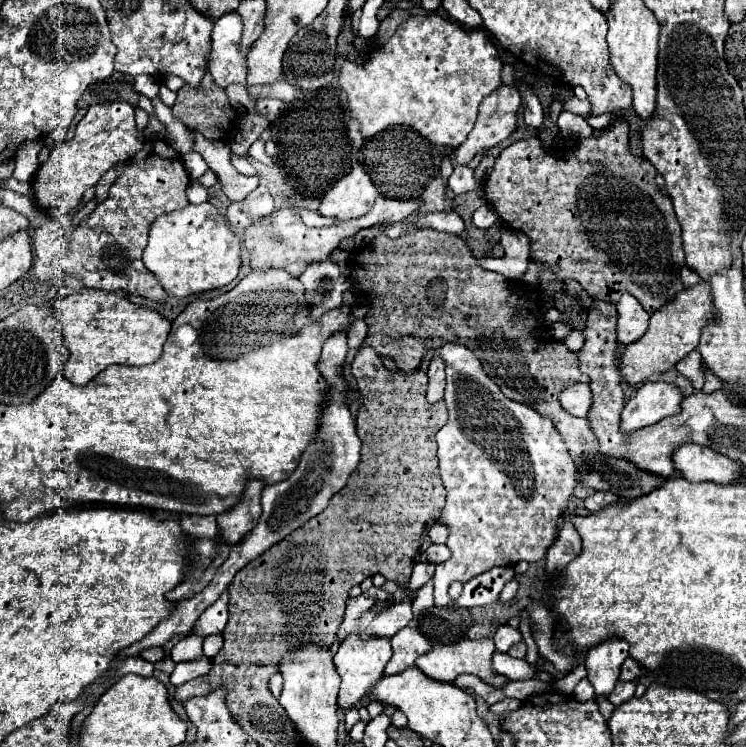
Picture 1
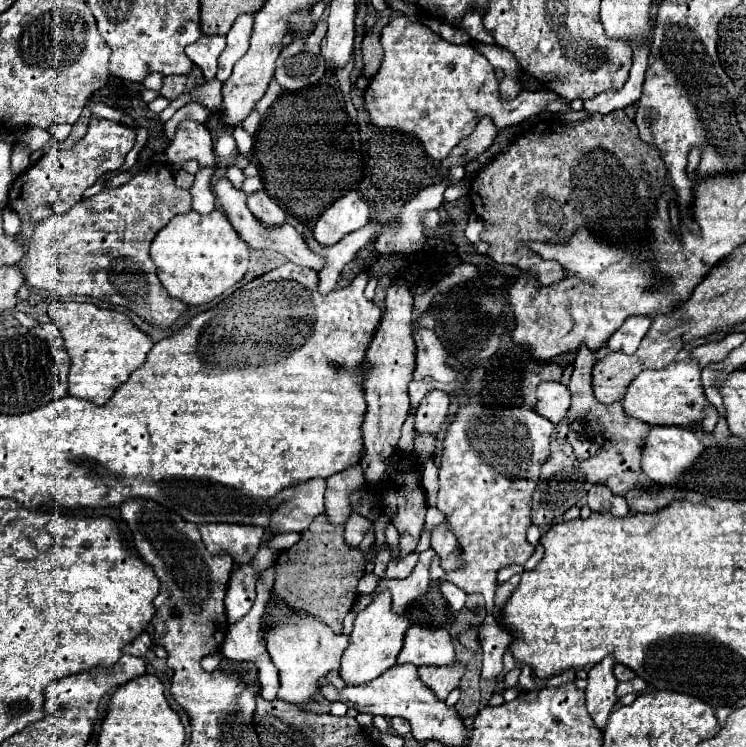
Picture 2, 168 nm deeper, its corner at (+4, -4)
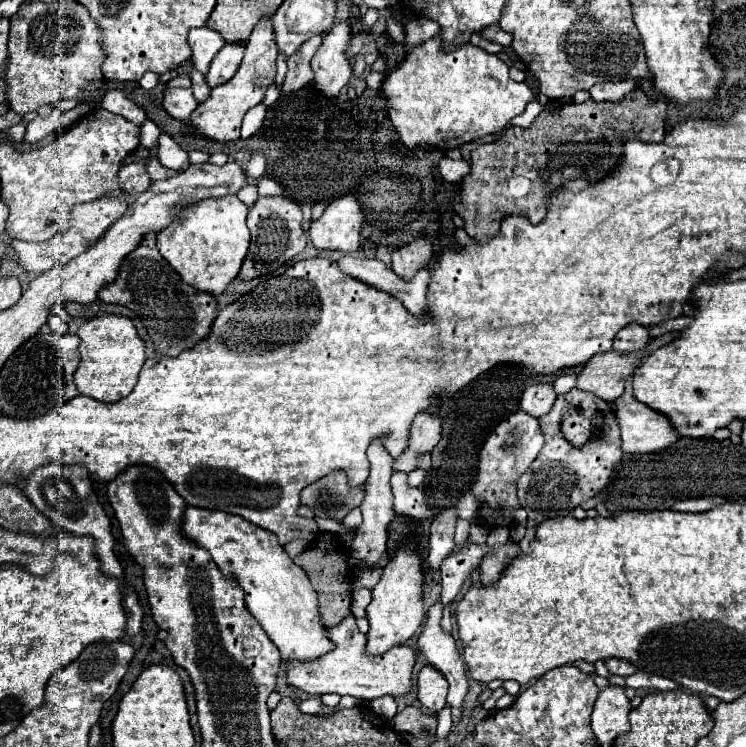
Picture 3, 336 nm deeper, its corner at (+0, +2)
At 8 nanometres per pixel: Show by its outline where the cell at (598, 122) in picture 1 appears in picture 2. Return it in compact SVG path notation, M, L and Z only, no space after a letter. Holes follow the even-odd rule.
M396 17L384 27L382 47L382 65L364 93L364 109L368 111L370 125L416 135L426 153L436 161L448 157L448 153L474 131L484 115L492 117L498 129L506 129L544 111L570 111L568 101L546 88L520 91L516 99L502 101L494 67L478 49L470 43L448 43L430 27L414 23L408 17Z

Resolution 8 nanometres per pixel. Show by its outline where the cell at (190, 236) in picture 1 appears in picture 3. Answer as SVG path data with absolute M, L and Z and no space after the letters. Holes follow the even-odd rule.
M226 195L220 199L204 199L200 205L192 205L188 215L180 223L172 223L158 233L158 251L174 267L174 271L188 285L220 295L228 283L232 283L240 271L240 265L248 253L250 231L246 227L248 207L236 197Z

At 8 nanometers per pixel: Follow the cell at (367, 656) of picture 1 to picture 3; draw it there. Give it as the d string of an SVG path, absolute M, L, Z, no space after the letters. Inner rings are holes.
M406 539L398 543L394 557L386 563L382 569L382 577L378 585L372 589L372 601L366 609L366 617L370 621L368 631L368 653L378 655L388 651L390 647L398 643L406 643L420 623L424 621L424 601L422 601L422 589L424 589L424 569L422 569L422 557L420 557L420 545L412 539Z

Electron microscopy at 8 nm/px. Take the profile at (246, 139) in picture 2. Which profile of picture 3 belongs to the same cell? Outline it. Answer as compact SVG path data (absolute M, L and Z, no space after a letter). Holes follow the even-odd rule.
M262 103L256 105L256 107L252 107L252 109L246 113L246 117L244 117L244 121L242 121L242 139L252 137L252 135L262 127L264 115L266 115L266 105L262 105Z

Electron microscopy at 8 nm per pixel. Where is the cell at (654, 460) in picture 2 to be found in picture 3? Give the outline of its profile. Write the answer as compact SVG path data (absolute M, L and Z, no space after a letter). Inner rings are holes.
M632 377L624 389L624 395L612 401L622 437L622 449L626 453L654 453L672 445L678 435L668 417L642 405L632 395Z

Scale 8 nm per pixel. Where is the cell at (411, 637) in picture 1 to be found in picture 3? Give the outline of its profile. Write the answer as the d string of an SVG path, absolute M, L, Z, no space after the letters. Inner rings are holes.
M438 601L428 609L428 619L418 639L418 647L422 655L428 659L428 663L436 667L450 683L448 707L452 709L452 721L456 725L462 719L464 697L468 693L468 677L452 635L440 629L440 619L442 619L442 603Z

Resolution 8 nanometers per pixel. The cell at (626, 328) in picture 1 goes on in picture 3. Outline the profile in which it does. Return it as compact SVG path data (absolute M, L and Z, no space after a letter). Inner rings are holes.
M628 325L624 329L620 329L620 333L614 339L614 351L628 355L628 353L636 353L640 351L646 343L650 341L648 337L648 329L642 325Z

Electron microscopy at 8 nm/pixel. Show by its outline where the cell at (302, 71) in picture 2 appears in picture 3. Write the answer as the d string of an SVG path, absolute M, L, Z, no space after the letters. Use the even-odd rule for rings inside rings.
M316 35L312 39L308 39L290 59L288 59L288 73L286 79L282 83L282 91L284 93L292 93L302 89L304 85L308 85L308 81L312 81L312 69L310 69L310 59L314 57L316 49L322 43L322 35Z

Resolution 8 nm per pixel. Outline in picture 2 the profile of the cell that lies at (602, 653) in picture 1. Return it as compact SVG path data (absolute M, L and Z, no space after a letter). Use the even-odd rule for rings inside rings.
M608 655L588 671L586 707L598 729L606 727L608 715L610 715L614 703L618 701L618 697L614 695L614 689L618 685L616 677L612 675L614 665L616 665L614 655Z

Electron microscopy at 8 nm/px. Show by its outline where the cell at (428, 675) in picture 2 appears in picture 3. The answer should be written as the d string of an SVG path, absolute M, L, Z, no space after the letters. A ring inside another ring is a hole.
M424 665L418 673L418 701L422 703L422 707L440 711L446 705L446 693L448 693L446 677L432 665Z

